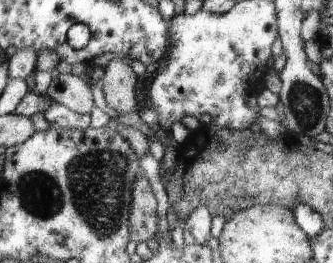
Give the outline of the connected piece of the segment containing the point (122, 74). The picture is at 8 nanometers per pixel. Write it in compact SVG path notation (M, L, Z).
M112 60L105 67L104 77L100 82L108 107L121 115L134 113L138 105L136 83L138 79L130 65L121 60Z

